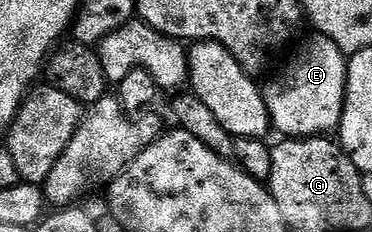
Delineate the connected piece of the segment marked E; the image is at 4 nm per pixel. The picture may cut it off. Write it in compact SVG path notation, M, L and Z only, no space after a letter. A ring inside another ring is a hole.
M327 36L312 37L292 58L291 65L263 92L271 127L283 138L326 137L338 129L343 117L348 57Z

